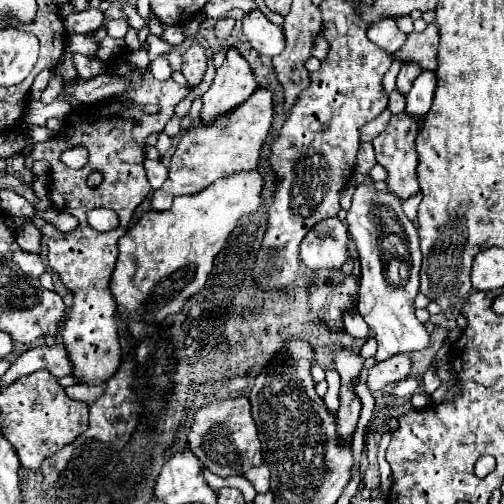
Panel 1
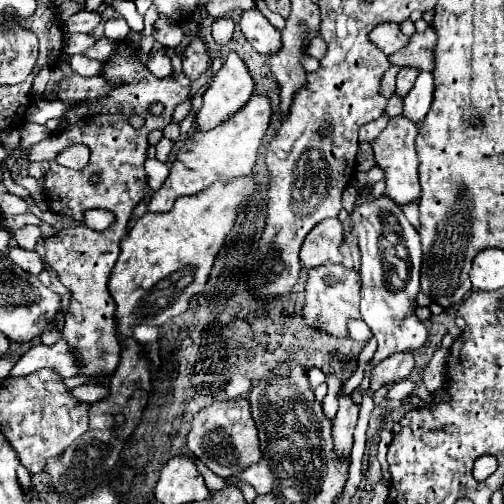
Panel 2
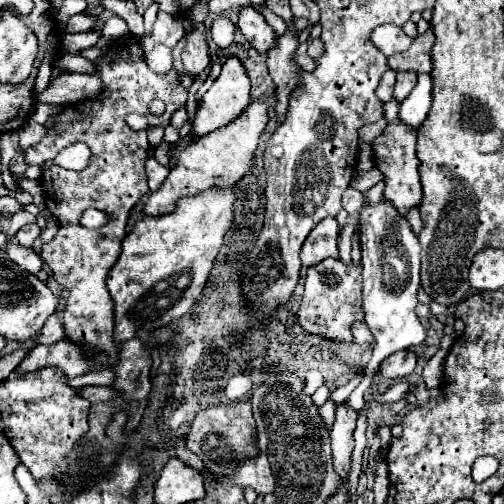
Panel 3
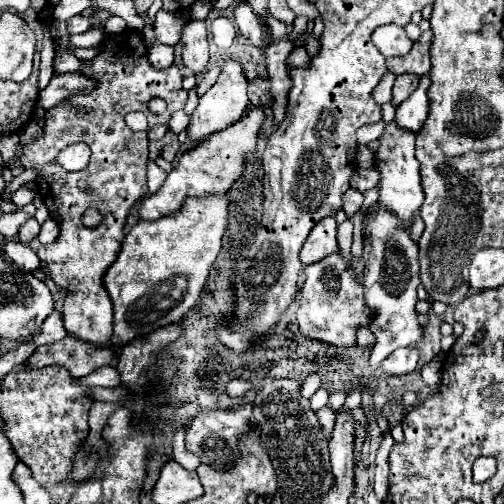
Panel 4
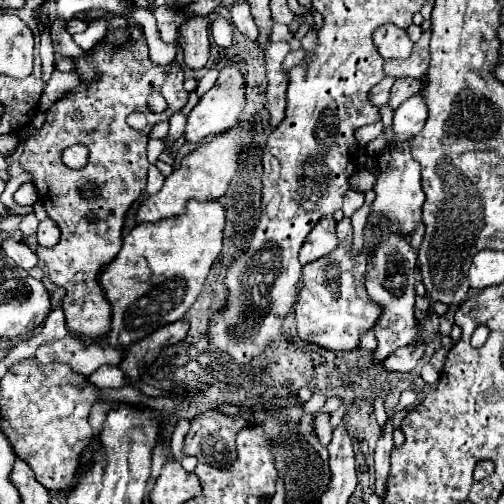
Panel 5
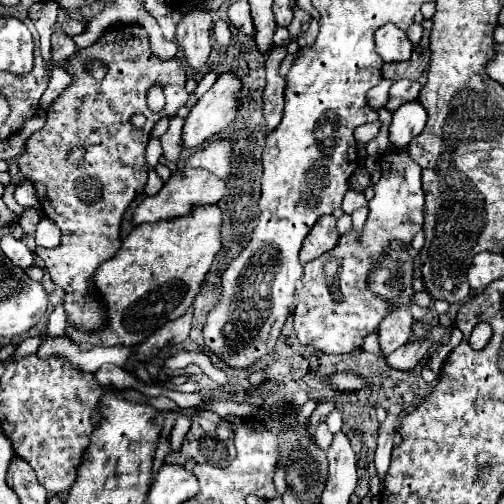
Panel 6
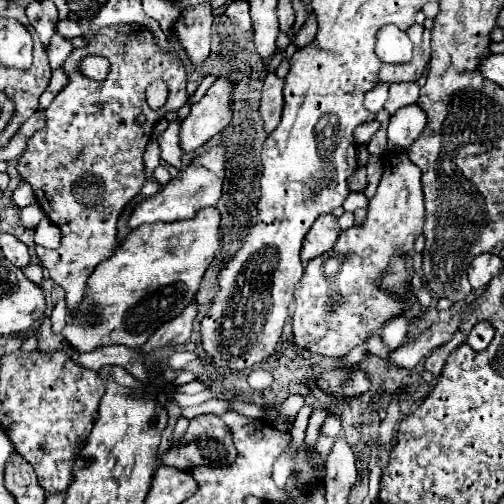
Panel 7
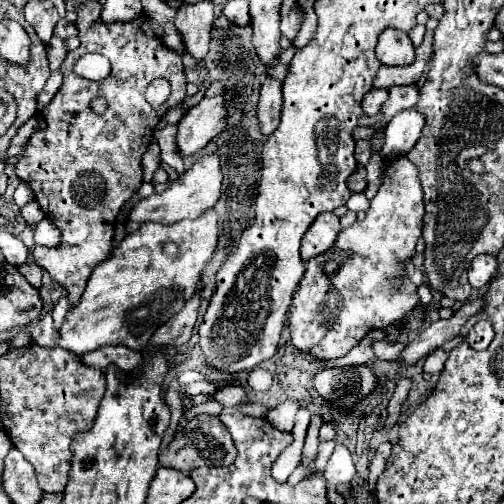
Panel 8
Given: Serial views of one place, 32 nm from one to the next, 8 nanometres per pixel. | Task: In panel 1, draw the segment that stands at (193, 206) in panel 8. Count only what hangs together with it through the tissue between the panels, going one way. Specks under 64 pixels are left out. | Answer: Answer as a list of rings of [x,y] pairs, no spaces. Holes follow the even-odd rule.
[[[258,88],[250,100],[240,104],[228,116],[222,116],[212,126],[192,126],[180,136],[180,144],[170,162],[170,176],[160,190],[152,194],[152,210],[168,210],[172,200],[182,194],[198,194],[218,178],[228,178],[236,172],[250,172],[256,168],[262,144],[270,132],[274,116],[272,94],[266,88]]]

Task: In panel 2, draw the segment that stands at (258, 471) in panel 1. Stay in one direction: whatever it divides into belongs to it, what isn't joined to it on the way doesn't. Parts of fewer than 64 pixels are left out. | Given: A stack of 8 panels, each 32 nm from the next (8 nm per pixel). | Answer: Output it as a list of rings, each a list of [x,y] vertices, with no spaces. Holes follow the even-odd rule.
[[[260,460],[258,464],[250,464],[236,478],[254,486],[254,490],[258,490],[258,494],[268,494],[272,490],[272,472],[270,472],[270,466],[266,460]]]

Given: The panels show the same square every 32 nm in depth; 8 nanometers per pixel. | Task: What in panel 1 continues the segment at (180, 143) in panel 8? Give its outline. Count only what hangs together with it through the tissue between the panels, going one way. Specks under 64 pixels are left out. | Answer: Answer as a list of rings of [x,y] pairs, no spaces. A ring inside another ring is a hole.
[[[228,50],[224,64],[216,70],[214,82],[208,92],[202,96],[202,112],[200,122],[204,126],[212,124],[220,116],[238,108],[250,94],[256,90],[256,80],[248,62],[238,54],[238,50]]]

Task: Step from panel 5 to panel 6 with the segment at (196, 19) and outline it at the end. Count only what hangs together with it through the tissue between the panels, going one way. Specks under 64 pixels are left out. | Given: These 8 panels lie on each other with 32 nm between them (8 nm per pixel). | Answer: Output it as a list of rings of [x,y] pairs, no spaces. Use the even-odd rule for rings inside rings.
[[[190,10],[176,26],[176,42],[190,66],[204,66],[210,54],[210,32],[214,18],[206,10]]]

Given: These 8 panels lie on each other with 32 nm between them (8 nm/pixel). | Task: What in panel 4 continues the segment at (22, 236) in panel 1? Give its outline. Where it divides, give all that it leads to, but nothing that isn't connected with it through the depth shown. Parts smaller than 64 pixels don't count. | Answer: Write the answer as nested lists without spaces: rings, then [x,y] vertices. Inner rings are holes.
[[[30,216],[30,218],[20,226],[20,232],[18,232],[20,242],[22,242],[22,244],[30,244],[30,240],[38,236],[38,230],[40,230],[40,224],[36,222],[34,216]]]

